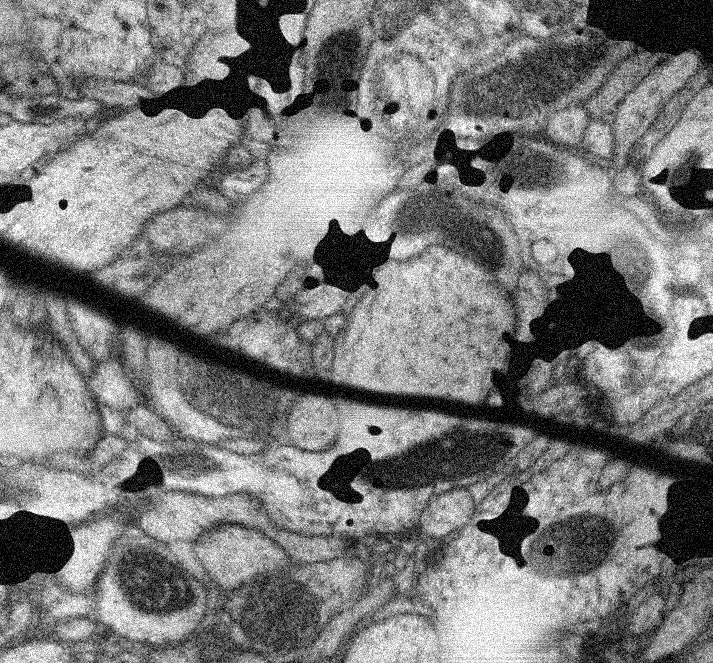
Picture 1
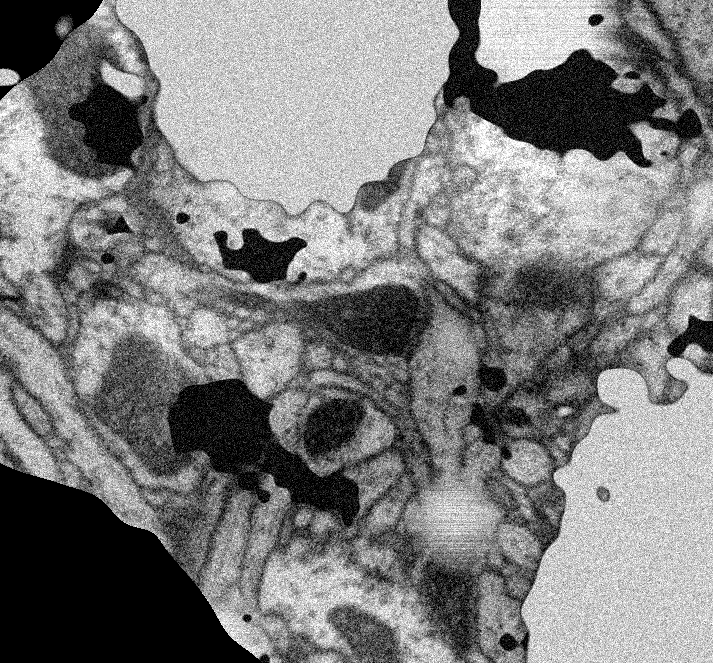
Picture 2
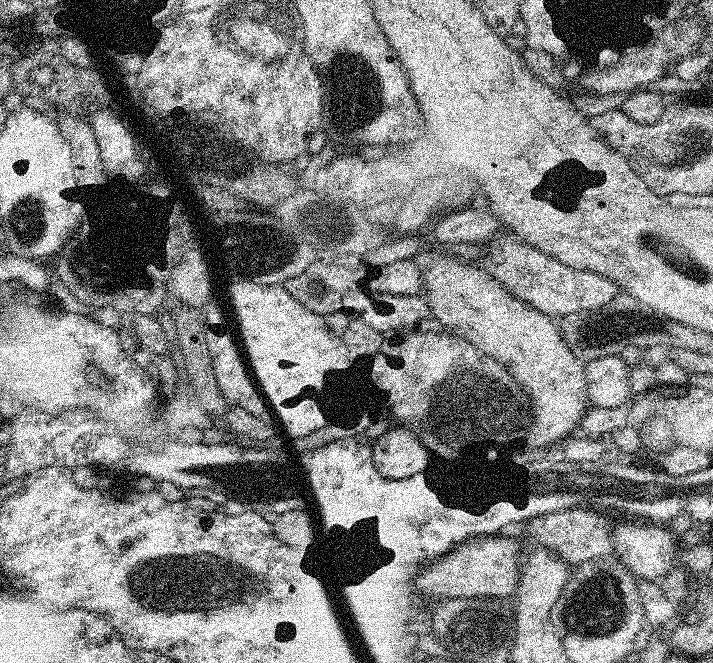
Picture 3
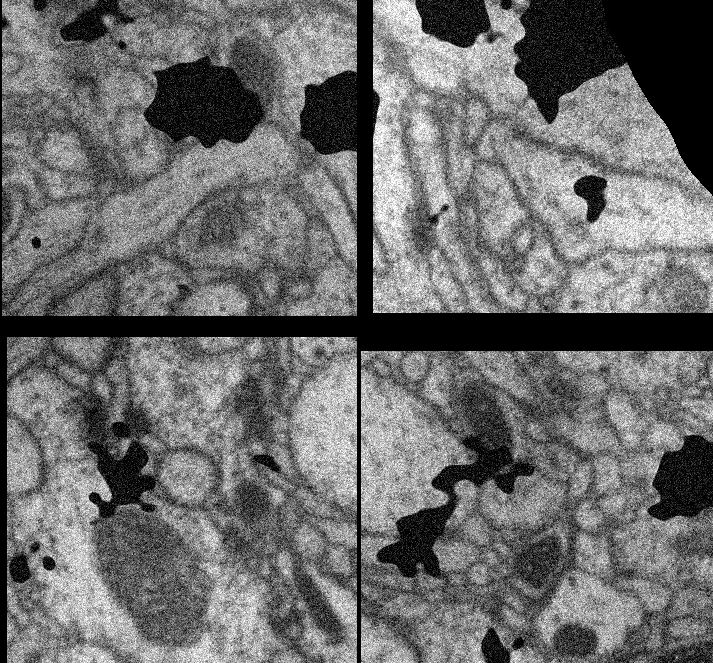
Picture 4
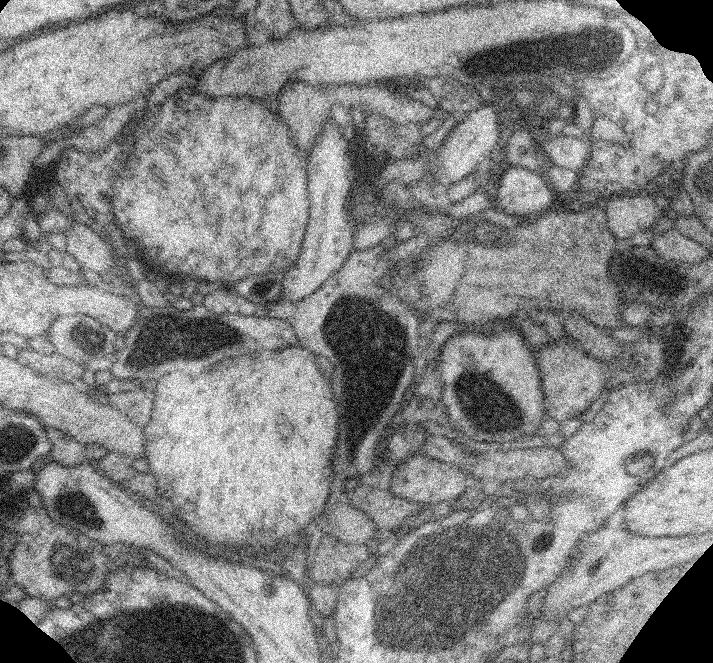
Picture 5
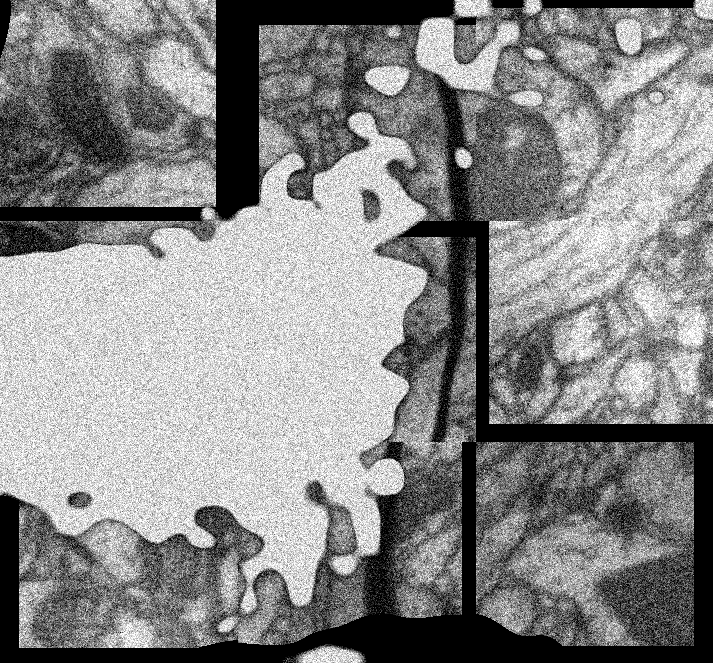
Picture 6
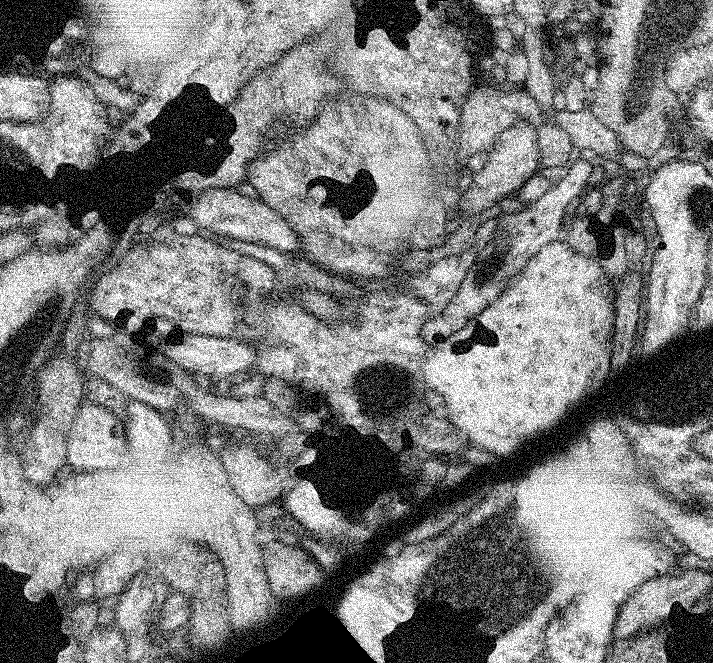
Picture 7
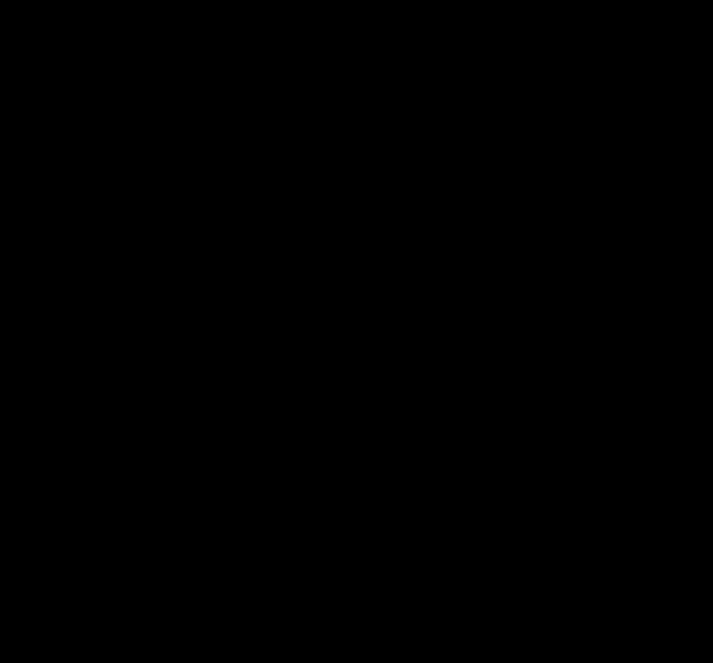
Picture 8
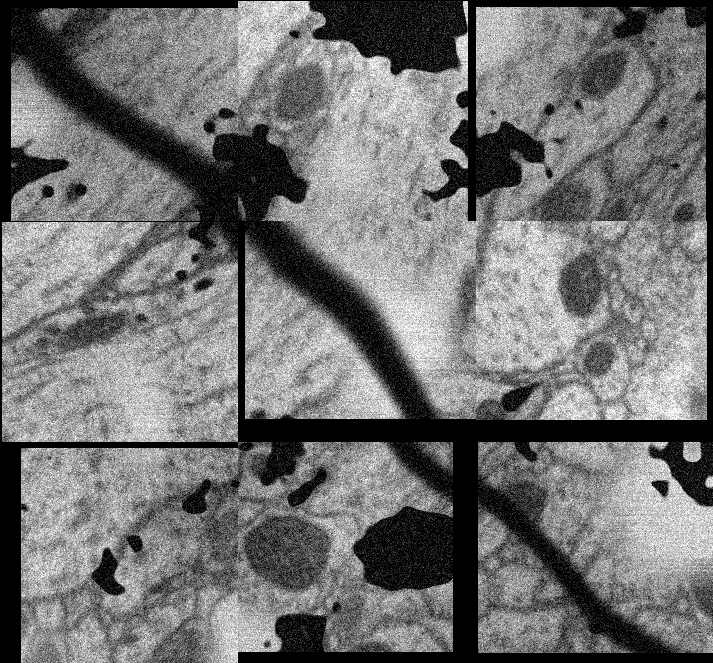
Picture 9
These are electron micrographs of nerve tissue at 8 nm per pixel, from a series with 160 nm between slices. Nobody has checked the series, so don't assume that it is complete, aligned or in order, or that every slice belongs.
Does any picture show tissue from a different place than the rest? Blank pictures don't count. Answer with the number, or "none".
9

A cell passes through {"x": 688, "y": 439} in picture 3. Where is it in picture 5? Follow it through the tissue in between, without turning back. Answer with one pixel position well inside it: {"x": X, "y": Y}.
{"x": 571, "y": 153}

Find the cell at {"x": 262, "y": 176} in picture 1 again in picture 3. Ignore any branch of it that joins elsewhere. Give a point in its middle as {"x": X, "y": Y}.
{"x": 386, "y": 179}

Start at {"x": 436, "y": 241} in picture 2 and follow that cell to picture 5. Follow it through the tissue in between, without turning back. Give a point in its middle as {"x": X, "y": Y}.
{"x": 329, "y": 242}

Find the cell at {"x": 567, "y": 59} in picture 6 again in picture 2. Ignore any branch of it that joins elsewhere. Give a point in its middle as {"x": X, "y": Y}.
{"x": 664, "y": 235}

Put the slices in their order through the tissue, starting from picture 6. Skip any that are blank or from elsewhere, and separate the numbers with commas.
6, 2, 5, 7, 4, 3, 1

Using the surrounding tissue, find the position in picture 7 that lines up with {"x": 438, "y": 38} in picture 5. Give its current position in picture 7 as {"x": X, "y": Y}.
{"x": 61, "y": 254}

